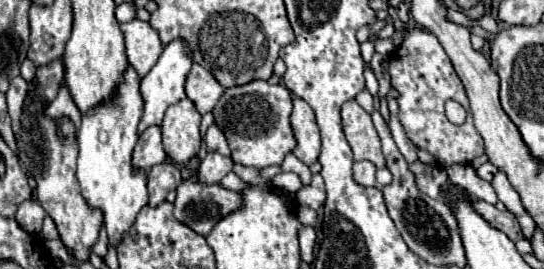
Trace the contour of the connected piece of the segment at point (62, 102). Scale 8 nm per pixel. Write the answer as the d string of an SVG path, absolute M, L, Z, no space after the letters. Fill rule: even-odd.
M61 87L55 101L51 101L45 109L45 115L53 121L61 121L61 119L71 119L75 129L79 129L79 121L81 121L81 113L79 109L75 107L71 95L69 95L69 89L67 87Z

